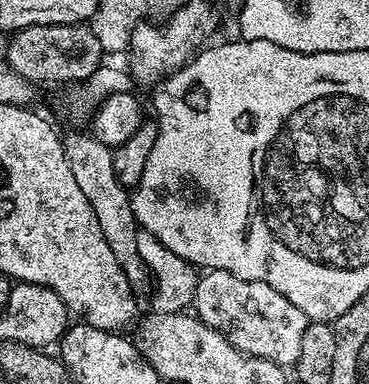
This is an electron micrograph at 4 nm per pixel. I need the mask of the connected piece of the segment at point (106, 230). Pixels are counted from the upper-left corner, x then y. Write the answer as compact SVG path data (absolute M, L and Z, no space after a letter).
M64 131L61 139L69 170L73 170L73 179L77 186L81 186L81 194L89 198L89 206L93 206L93 214L97 214L101 234L105 234L105 242L109 242L109 250L113 250L113 258L117 258L128 284L135 290L146 284L148 287L149 273L139 254L139 232L131 210L131 198L128 189L120 183L113 170L115 158L112 149L106 148L101 141L85 132Z

